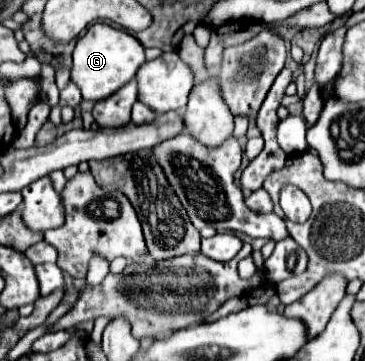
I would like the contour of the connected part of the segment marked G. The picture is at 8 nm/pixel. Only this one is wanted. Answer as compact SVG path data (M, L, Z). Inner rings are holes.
M93 24L85 36L77 40L73 50L71 82L81 90L83 100L103 100L117 92L123 84L135 78L139 66L145 62L141 42L125 30L111 28L109 24Z

